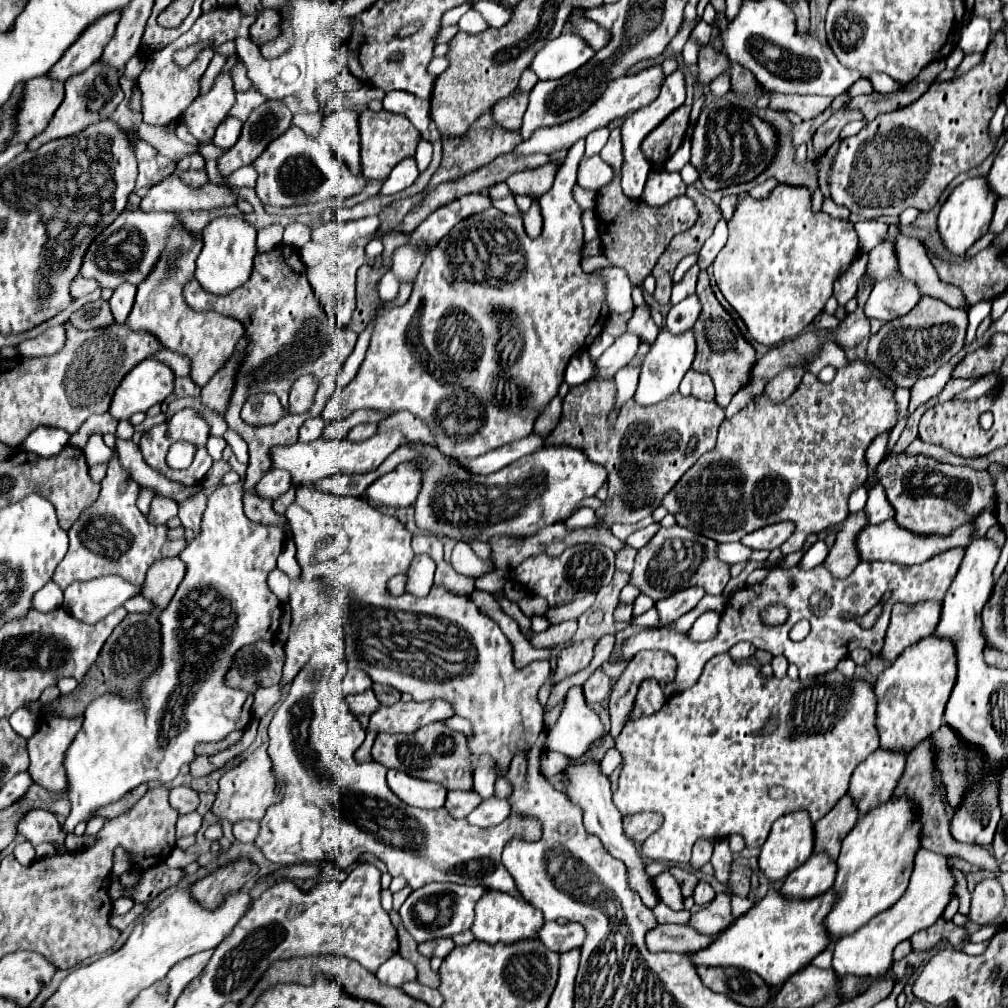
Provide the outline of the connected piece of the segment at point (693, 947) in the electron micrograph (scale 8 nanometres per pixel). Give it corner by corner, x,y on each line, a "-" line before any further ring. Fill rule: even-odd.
658,925
646,935
648,949
658,951
674,951
682,955
692,955
696,951
702,951
704,947
710,947
714,943
716,935
702,935
694,927
684,925

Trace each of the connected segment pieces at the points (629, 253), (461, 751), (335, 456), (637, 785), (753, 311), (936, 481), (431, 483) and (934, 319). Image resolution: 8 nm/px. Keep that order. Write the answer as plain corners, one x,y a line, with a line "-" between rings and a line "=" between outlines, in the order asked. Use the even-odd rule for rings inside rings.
618,173
612,177
608,185
604,185
598,191
594,213
598,217
600,239
602,239
606,257
616,267
622,267
628,273
632,285
642,285
642,281
652,273
662,251
666,251
672,237
682,231
688,231
698,219
698,209
688,197
674,199
672,203
666,203
664,207
648,207
642,201
624,197
620,189
=
432,723
428,727
422,727
416,733
380,733
372,747
372,757
382,763
386,769
402,771
410,777
434,781
446,787
448,791
460,789
460,791
472,791
474,779
472,779
472,763
470,763
470,751
468,741
462,733
452,731
444,723
=
378,431
376,435
372,435
366,441
348,441
348,439
316,439
312,443
294,443
292,447
276,447
276,451
272,451
272,467
274,469
286,469
292,475
292,481
298,485
304,483
314,483
318,479
336,475
336,473
346,473
348,467
348,475
352,473
368,473
374,471
376,467
380,467
380,463
394,453
400,445
406,443
406,437
396,431
=
716,655
716,659
710,659
706,663
696,685
668,697
668,701
656,715
634,719
624,727
624,731
616,739
616,749
622,753
622,771
618,777
618,789
614,791
614,805
620,809
622,815
632,815
632,813
642,813
642,811
656,811
656,813
664,815
664,825
654,835
650,835
650,839
646,839
642,843
642,851
646,851
646,857
652,861
688,863
692,845
698,839
714,839
716,841
716,839
726,839
734,833
744,837
746,847
762,847
770,833
772,823
786,813
806,809
814,823
820,817
824,817
838,803
838,799
846,795
852,771
858,767
858,763
864,761
878,747
880,747
880,743
878,743
878,731
876,731
876,693
874,693
874,685
870,685
868,681
858,679
858,677
848,679
838,669
834,669
826,675
808,677
804,681
802,679
792,681
790,677
784,677
784,679
764,677
750,663
738,665
730,659
730,655
=
778,185
772,195
762,201
742,193
734,217
728,221
728,229
728,243
714,259
714,279
724,299
742,317
750,339
766,347
796,339
814,317
822,313
838,275
858,257
858,235
854,225
844,219
832,219
826,213
812,213
810,191
804,187
=
894,453
878,467
880,485
886,489
890,505
896,509
896,523
918,535
948,535
956,527
976,519
984,507
996,501
996,479
990,471
940,463
928,455
=
414,447
434,461
432,465
420,465
424,469
424,483
416,499
416,525
420,529
452,537
456,541
488,541
494,535
508,533
532,535
546,525
566,521
572,515
574,507
582,499
594,497
606,481
606,471
600,465
592,463
582,451
576,451
572,447
542,447
540,451
526,455
524,459
514,461
512,465
492,475
470,475
452,457
442,455
438,449
432,451
432,447
=
924,297
908,315
898,317
872,335
868,343
868,359
896,383
896,387
910,389
914,381
934,375
944,363
948,363
962,347
968,329
968,311
950,307
948,303
932,297

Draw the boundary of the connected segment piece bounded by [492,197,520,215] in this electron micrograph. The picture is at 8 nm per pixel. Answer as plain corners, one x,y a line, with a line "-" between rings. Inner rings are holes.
504,197
504,199
494,199
494,203
492,203
496,209
500,209
500,211
504,211
504,213
520,213
518,211
518,207
516,207
516,203
514,203
514,199
510,199
510,197

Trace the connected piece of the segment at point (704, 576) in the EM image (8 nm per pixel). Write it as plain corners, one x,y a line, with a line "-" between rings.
674,525
668,529
660,529
636,555
636,565
630,575
630,583
634,583
644,595
654,601
666,599
676,591
686,587
704,587
710,595
720,595
730,581
728,565
716,557
716,543
708,537
696,535
686,527

